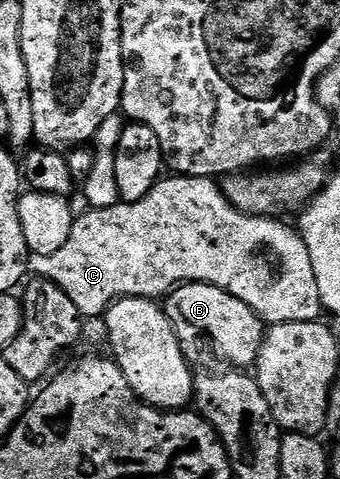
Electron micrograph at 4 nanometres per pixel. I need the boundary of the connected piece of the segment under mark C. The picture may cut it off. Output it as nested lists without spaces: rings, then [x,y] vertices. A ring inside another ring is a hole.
[[[168,174],[159,180],[138,202],[129,204],[127,202],[117,202],[109,208],[93,208],[84,210],[84,213],[77,215],[72,222],[70,238],[66,238],[66,243],[59,250],[54,250],[54,254],[42,254],[41,256],[32,256],[30,268],[33,273],[41,280],[54,282],[62,290],[66,290],[70,302],[78,306],[81,317],[88,316],[103,317],[108,311],[112,301],[119,300],[122,296],[145,296],[148,300],[167,297],[173,288],[181,284],[213,284],[246,302],[254,314],[258,314],[265,325],[285,324],[286,322],[302,322],[306,319],[304,312],[304,276],[306,280],[306,249],[304,246],[304,237],[300,235],[295,227],[287,228],[280,221],[280,218],[271,216],[258,216],[251,212],[243,212],[241,208],[236,208],[224,194],[223,187],[215,179],[207,176],[181,176],[179,174]]]

